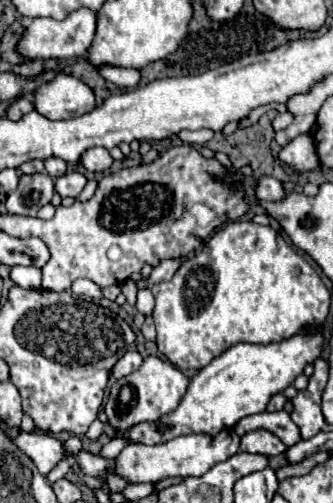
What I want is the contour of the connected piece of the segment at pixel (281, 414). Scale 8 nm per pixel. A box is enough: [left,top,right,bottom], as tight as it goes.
[234,411,300,447]

